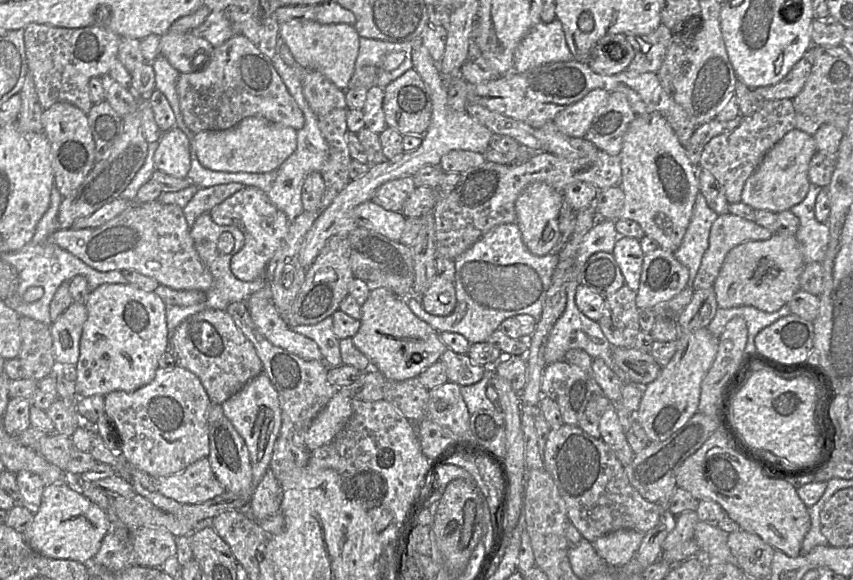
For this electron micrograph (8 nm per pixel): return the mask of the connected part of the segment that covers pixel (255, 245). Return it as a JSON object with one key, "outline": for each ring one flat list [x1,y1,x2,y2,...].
{"outline":[[245,187,215,206,209,213,212,221,219,226,234,226,244,235,242,249,232,257,232,274,242,282,264,278,266,267,288,234,291,222,277,209,267,194,254,187]]}

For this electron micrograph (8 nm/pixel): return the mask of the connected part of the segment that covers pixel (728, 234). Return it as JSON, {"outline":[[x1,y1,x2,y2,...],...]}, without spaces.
{"outline":[[730,213,719,215,711,226,709,245,702,257,692,289,713,287,723,261,732,248,746,241,767,240,773,234,755,222,739,216]]}

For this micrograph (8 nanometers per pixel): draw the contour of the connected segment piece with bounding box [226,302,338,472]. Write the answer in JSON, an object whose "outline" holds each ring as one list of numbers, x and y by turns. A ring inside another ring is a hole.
{"outline":[[233,302,227,307,226,312,255,348,262,362,262,373,267,375,278,395,282,423,272,456,276,461,279,459,280,467,286,463,290,472,299,470,307,465,310,453,305,445,305,435,312,421,338,391,338,387,331,385,327,380,329,366,324,361,304,360,271,344,260,334,251,320,246,302]]}

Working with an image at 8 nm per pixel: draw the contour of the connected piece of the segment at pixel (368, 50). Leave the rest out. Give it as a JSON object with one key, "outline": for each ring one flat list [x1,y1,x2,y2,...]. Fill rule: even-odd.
{"outline":[[360,37,355,70,346,90,358,87,370,90,377,86,377,74,382,68,383,57,392,52,404,52,406,59,411,59,413,47,411,42,395,43]]}

